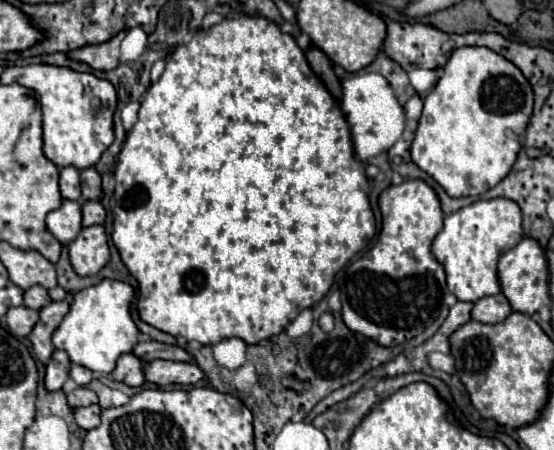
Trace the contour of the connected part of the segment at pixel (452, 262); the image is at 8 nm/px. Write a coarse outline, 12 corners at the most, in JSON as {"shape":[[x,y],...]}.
{"shape":[[509,198],[445,216],[431,252],[463,302],[499,294],[497,260],[523,238]]}

